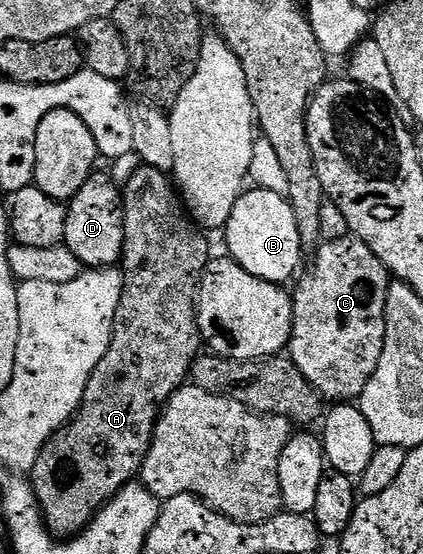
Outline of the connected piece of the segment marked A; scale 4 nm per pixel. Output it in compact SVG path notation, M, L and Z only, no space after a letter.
M138 166L126 184L124 180L122 205L126 215L120 261L122 297L110 345L88 378L77 412L40 450L36 466L28 474L42 518L55 538L79 536L94 515L141 473L163 408L190 380L194 361L204 348L198 333L198 286L202 271L212 259L207 233L190 219L173 179L155 168Z

